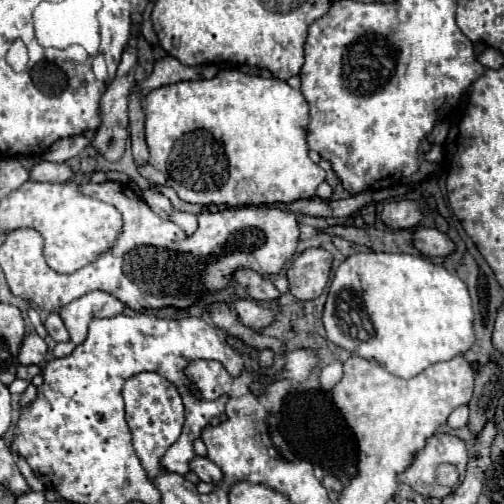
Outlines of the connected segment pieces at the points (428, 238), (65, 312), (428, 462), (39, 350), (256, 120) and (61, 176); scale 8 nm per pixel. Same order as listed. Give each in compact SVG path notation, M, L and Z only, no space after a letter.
M418 228L414 232L414 246L426 256L448 256L456 250L454 242L436 228Z
M88 292L60 308L60 316L74 344L82 344L88 334L88 324L94 318L110 318L124 310L124 304L106 292Z
M434 434L426 440L426 446L414 454L412 464L398 474L398 480L412 486L416 492L428 498L444 498L452 492L436 482L436 468L440 464L460 464L466 468L468 452L464 440L452 434Z
M34 332L34 334L26 334L18 352L18 362L24 366L30 364L40 364L44 362L46 356L46 342Z
M222 70L210 80L184 80L160 86L152 92L148 92L142 100L144 114L146 114L146 144L150 150L150 164L154 164L156 170L160 170L166 176L166 184L176 190L180 200L190 204L226 204L226 206L246 206L246 204L270 204L270 202L294 202L298 198L312 198L316 194L316 188L326 180L326 172L310 160L308 156L308 122L310 122L310 108L306 98L300 90L290 88L284 80L278 78L262 78L244 74L240 70Z
M40 162L32 170L32 180L36 182L66 182L74 178L74 170L68 164L58 164L58 162Z

